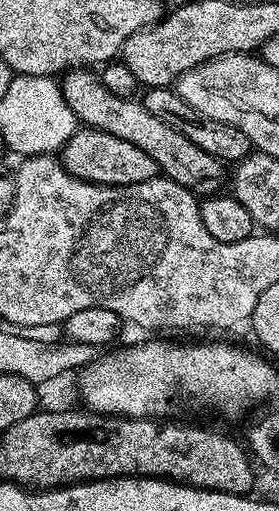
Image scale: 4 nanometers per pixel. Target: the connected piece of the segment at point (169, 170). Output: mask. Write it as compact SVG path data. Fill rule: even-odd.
M81 67L65 72L62 77L66 103L74 111L77 122L89 129L101 129L110 135L118 135L118 139L126 139L126 143L134 143L134 147L146 151L150 159L154 159L157 170L169 181L186 187L201 198L210 197L221 192L220 184L225 184L225 162L210 155L210 151L202 151L198 143L190 143L182 131L174 131L170 123L162 123L155 115L146 111L143 103L136 99L125 99L114 95L114 91L106 91L95 72Z

